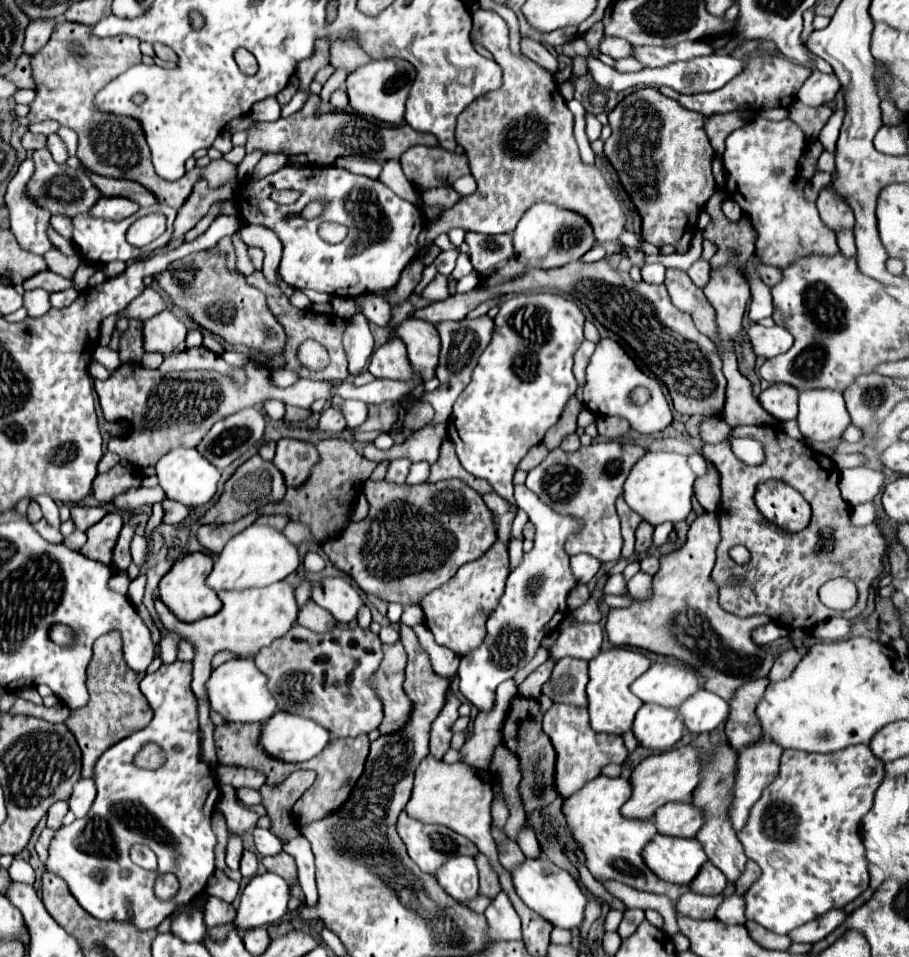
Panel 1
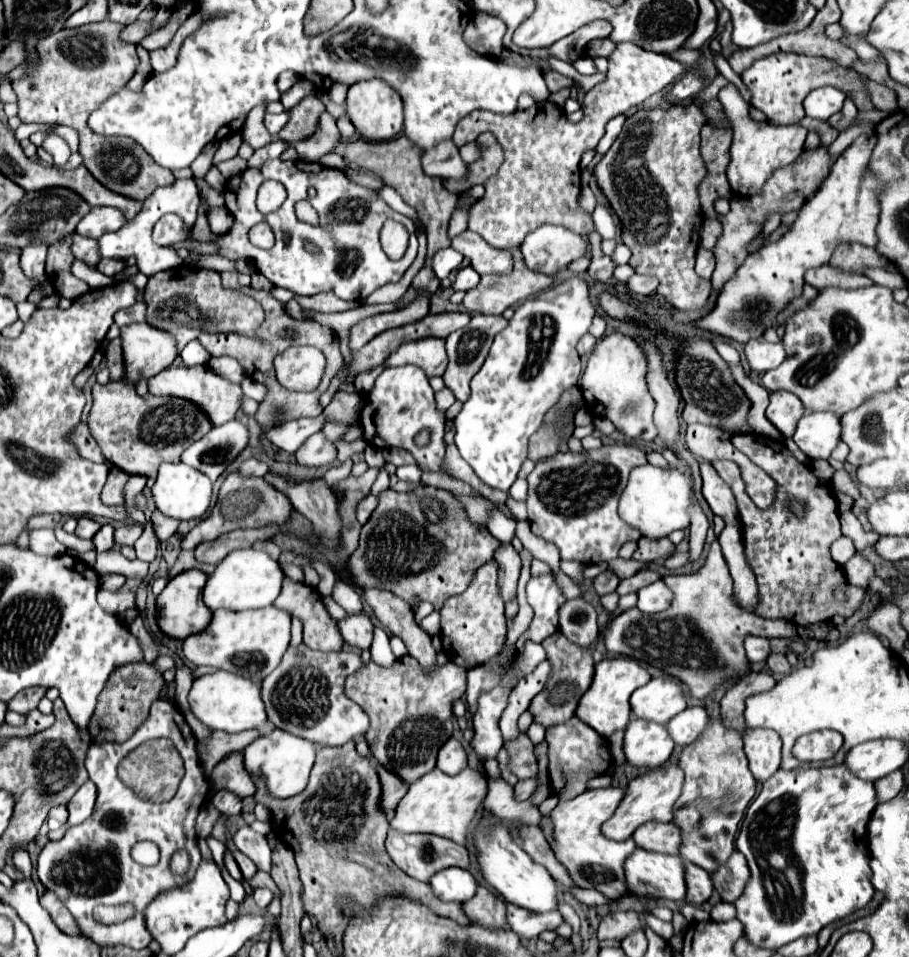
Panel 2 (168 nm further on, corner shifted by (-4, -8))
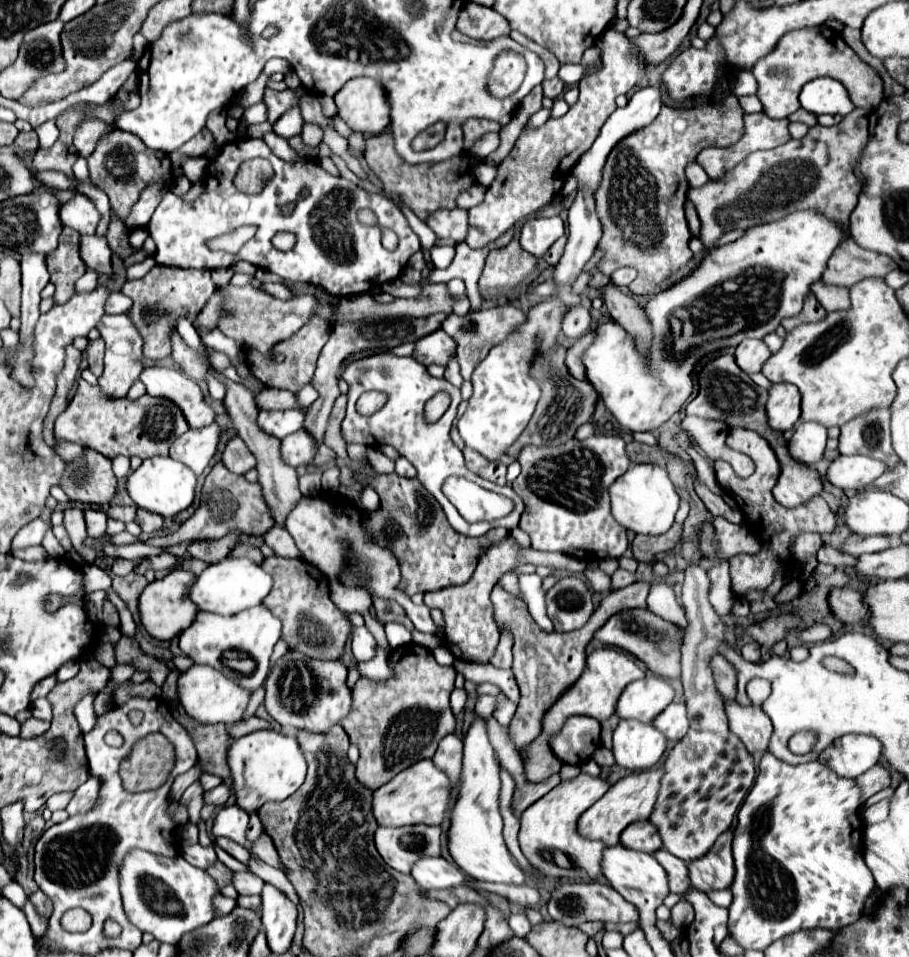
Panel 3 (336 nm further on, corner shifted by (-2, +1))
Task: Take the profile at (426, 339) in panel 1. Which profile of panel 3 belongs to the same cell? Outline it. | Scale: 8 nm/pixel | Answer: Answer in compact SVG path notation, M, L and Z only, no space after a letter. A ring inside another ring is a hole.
M436 330L416 342L412 358L424 366L448 366L448 362L454 356L454 350L456 342L444 330Z

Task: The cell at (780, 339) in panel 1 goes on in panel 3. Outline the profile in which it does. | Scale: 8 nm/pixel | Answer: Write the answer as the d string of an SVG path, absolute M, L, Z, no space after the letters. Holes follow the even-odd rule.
M744 340L736 348L736 362L746 374L760 372L762 364L770 358L770 354L772 352L764 344L764 340Z

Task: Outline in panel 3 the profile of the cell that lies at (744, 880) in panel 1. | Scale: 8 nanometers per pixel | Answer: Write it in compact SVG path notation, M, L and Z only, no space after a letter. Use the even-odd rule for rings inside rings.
M732 830L724 832L704 858L688 864L688 870L692 870L692 886L700 892L730 888L734 880Z

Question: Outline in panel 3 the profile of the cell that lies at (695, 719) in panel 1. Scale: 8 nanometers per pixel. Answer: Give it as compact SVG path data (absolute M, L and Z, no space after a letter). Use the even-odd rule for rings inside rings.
M684 702L670 704L658 718L654 720L654 726L666 734L668 740L680 740L688 732L688 710Z

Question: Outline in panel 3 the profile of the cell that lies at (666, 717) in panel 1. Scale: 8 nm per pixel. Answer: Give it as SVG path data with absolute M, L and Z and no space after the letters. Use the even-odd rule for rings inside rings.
M620 720L614 730L614 758L622 768L644 770L654 766L666 750L666 736L654 724L640 720Z

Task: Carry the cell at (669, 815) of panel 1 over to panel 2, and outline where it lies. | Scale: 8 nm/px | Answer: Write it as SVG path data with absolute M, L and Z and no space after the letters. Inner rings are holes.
M644 823L638 831L634 831L632 839L636 847L654 853L676 855L680 849L680 831L672 823Z

